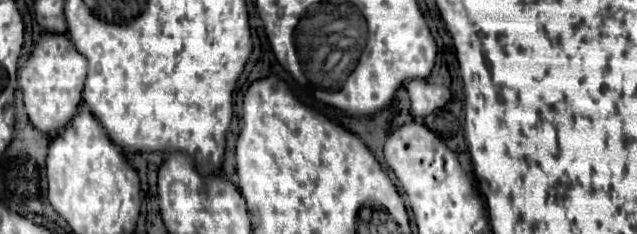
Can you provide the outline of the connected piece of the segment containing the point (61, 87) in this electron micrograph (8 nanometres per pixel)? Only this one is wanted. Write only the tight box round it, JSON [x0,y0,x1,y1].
[18,33,86,133]

